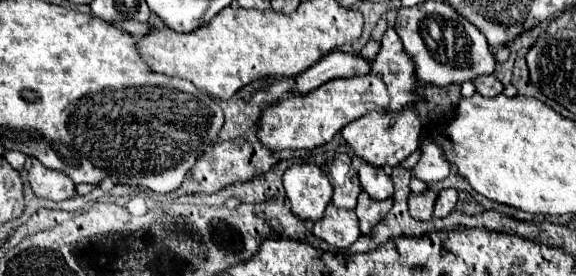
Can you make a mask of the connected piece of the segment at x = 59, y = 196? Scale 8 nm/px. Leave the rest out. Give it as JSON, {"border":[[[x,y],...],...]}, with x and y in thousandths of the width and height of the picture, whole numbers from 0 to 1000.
{"border":[[[56,576],[49,656],[63,714],[76,714],[87,728],[111,728],[118,714],[128,714],[128,656],[108,620],[90,620],[76,605],[66,576]]]}

